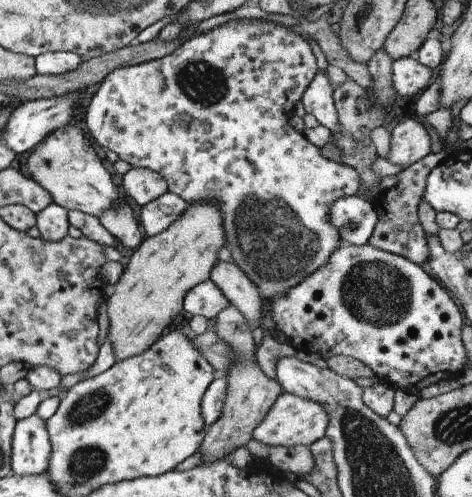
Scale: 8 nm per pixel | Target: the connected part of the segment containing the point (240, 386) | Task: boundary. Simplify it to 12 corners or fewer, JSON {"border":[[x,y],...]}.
{"border":[[230,304],[214,332],[231,349],[222,414],[200,464],[252,440],[283,390],[257,362],[253,326]]}

